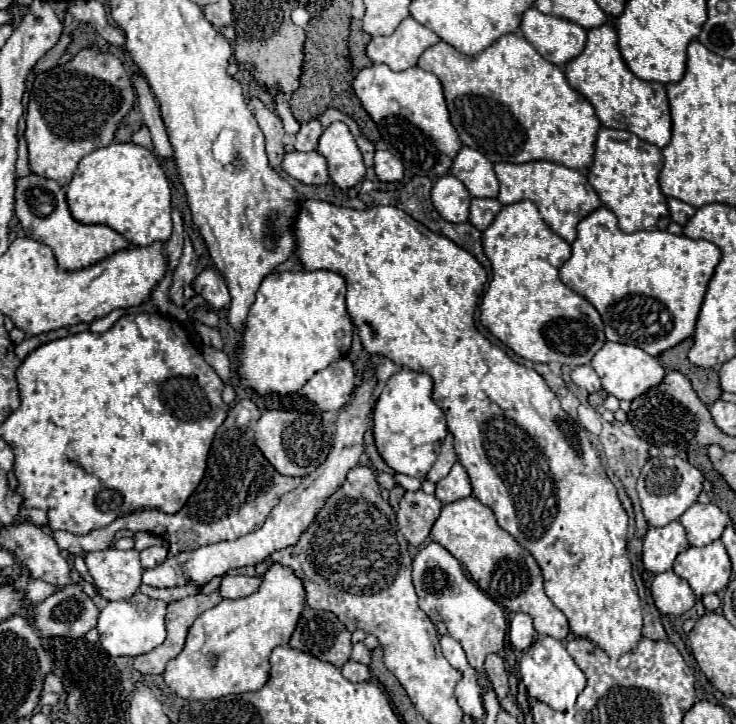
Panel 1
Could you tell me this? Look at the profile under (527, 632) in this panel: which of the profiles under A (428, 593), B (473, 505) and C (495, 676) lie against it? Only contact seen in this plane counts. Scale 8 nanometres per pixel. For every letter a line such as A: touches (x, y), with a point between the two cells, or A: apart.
A: touches (508, 630)
B: touches (531, 618)
C: apart

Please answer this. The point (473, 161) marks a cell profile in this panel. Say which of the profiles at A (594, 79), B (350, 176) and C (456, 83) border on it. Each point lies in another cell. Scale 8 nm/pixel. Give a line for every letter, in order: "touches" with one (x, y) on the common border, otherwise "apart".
A: apart
B: apart
C: touches (480, 152)

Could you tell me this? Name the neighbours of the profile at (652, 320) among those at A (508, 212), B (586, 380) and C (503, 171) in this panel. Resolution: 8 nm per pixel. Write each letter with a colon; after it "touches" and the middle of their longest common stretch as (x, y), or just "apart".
A: touches (581, 294)
B: apart
C: touches (581, 220)

